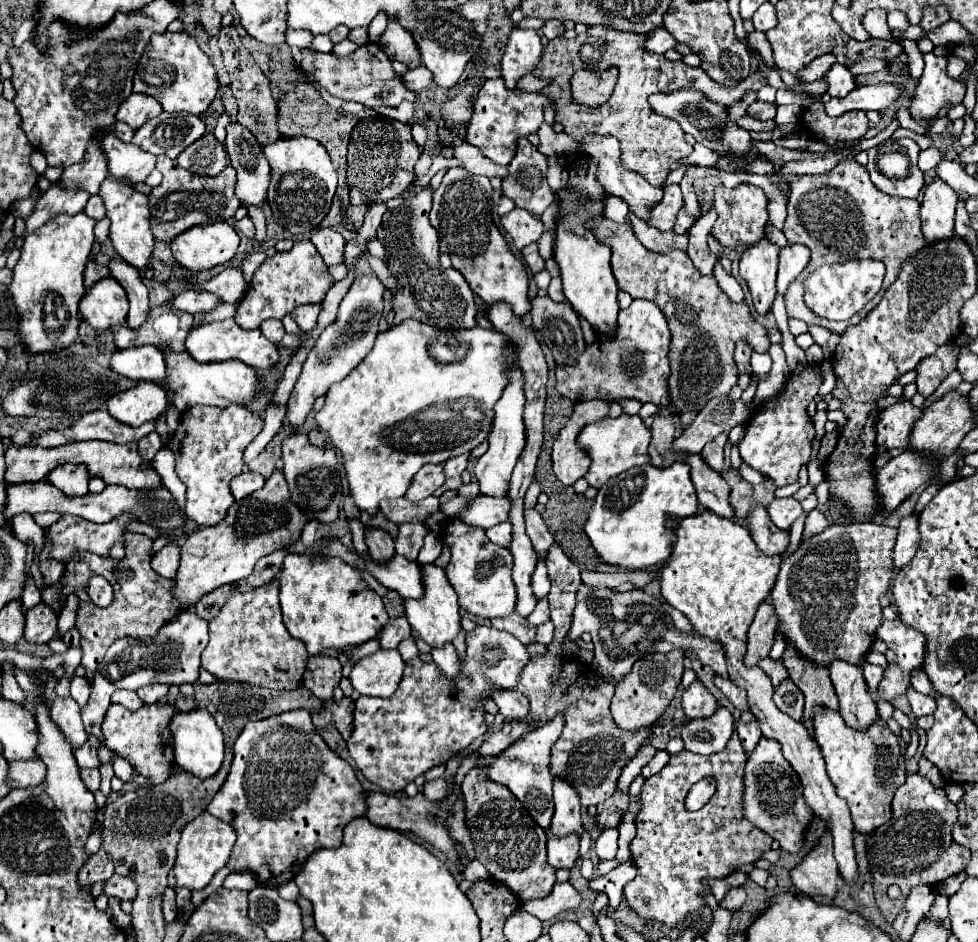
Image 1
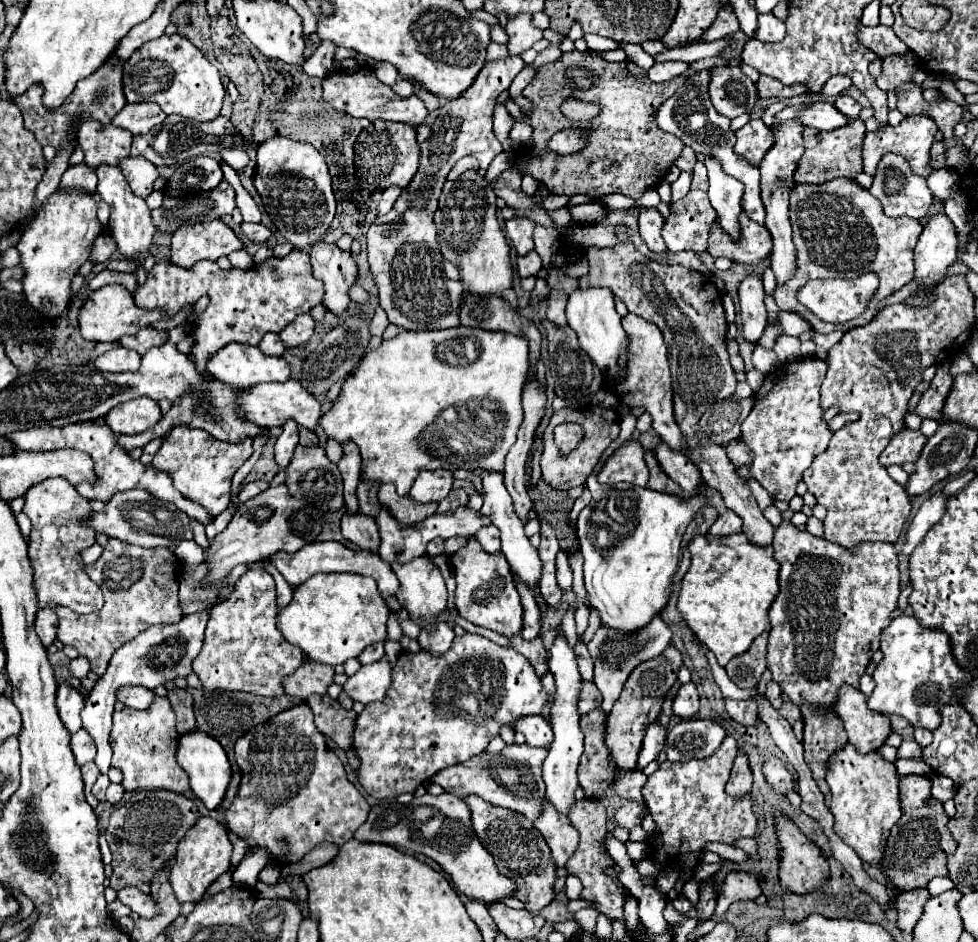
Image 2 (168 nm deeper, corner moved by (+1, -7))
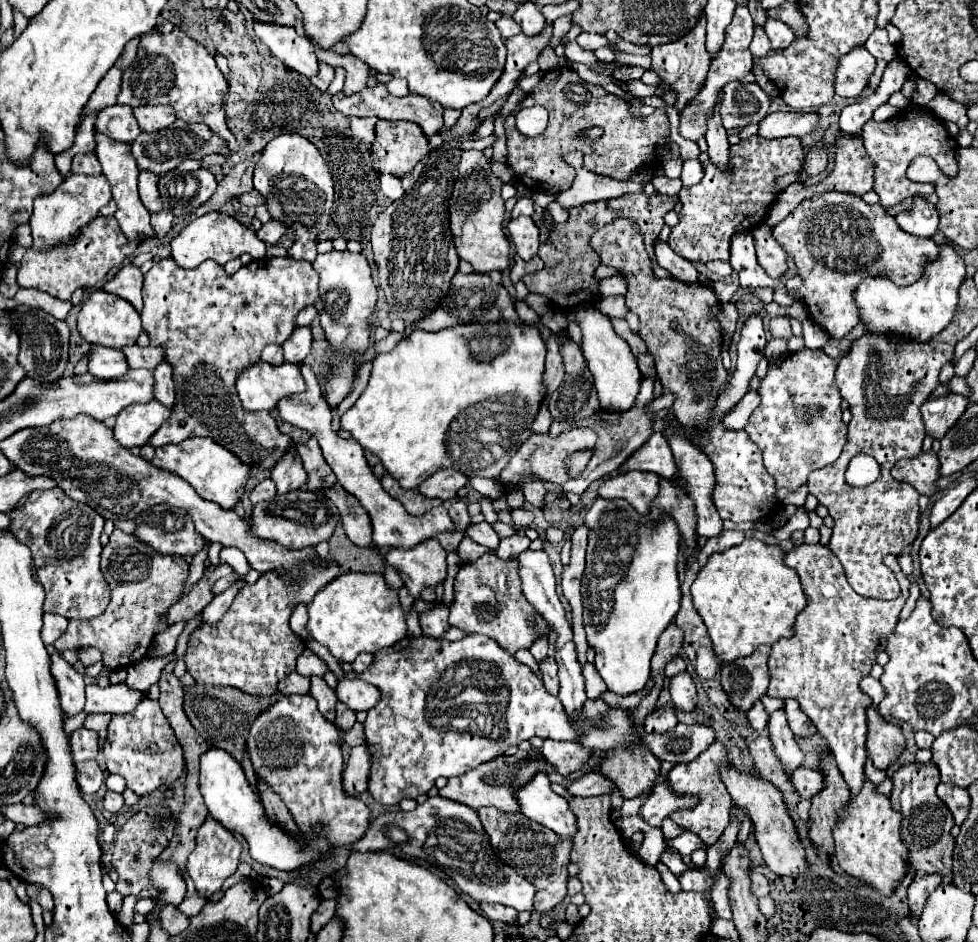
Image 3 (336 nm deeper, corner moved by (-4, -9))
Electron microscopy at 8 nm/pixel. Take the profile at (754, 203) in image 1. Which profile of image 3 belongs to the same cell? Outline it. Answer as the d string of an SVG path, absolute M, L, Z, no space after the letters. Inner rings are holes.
M761 223L759 227L753 229L753 237L755 237L759 265L765 269L769 277L773 279L781 277L787 271L787 253L783 253L779 243L773 239L771 227Z

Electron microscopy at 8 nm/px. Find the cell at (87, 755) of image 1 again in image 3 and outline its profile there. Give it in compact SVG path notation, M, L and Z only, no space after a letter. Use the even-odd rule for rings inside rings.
M79 727L71 733L71 753L75 763L95 759L99 753L99 735L95 731Z

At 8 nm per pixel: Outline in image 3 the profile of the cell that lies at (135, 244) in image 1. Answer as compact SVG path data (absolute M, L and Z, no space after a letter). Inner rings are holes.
M95 137L97 141L97 149L95 155L103 167L103 175L107 177L111 191L113 191L113 201L117 203L117 211L115 211L115 219L119 221L119 227L123 231L123 235L129 241L145 241L155 237L155 231L151 227L151 213L143 207L139 195L137 195L137 175L139 169L135 165L135 159L131 155L131 147L123 145L121 141L111 141L109 137Z

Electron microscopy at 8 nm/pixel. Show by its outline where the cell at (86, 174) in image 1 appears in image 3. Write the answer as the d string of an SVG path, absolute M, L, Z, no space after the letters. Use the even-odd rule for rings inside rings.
M113 105L111 109L103 109L95 119L95 135L103 133L121 143L133 143L141 129L133 117L133 109L127 105Z

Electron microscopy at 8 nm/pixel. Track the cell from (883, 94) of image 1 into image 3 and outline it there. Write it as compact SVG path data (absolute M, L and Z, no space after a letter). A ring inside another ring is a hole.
M775 111L769 113L759 123L759 137L779 139L779 137L805 137L821 121L819 113L797 113L797 111Z

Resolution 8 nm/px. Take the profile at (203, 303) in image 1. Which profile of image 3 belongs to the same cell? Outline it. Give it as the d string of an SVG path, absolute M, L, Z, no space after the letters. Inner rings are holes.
M95 291L81 307L77 317L77 329L81 337L91 345L105 345L113 349L123 349L125 345L135 345L141 333L139 311L125 299L117 295L107 295L105 291Z

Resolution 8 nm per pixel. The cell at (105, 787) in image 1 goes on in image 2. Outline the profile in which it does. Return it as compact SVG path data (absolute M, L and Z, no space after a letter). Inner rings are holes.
M198 611L194 615L182 617L182 621L174 625L152 625L114 653L108 665L108 671L96 681L96 687L90 691L90 699L86 701L86 707L82 709L84 729L92 735L98 747L98 755L94 763L100 769L100 773L108 773L110 769L112 749L108 743L108 733L112 727L112 713L114 713L118 687L142 685L142 687L154 689L158 685L164 685L164 681L174 681L176 677L186 677L188 673L192 673L192 661L202 649L204 629L208 619L210 619L208 611Z

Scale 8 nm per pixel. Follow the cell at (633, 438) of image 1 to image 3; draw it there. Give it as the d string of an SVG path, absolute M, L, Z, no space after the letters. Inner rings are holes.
M627 471L627 473L615 473L611 477L605 477L599 485L599 495L605 499L627 499L633 503L635 509L641 513L647 513L649 503L657 495L659 477L655 473L645 471Z

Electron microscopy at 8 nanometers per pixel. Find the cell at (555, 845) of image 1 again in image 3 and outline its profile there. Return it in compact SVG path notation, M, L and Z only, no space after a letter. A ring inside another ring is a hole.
M537 773L523 789L519 789L517 797L523 805L521 813L531 821L555 831L561 839L573 839L577 835L579 829L567 799L551 789L551 781L545 773Z

